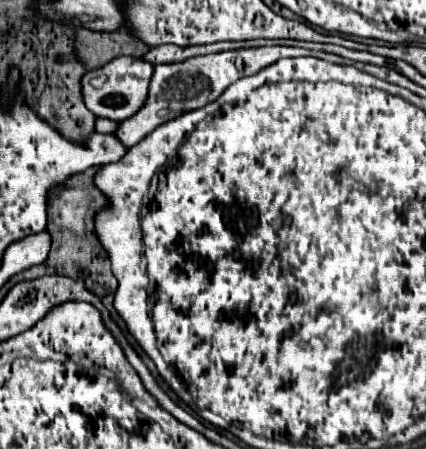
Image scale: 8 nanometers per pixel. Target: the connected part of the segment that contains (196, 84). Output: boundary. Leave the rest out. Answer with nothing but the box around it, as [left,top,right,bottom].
[114,46,388,148]

